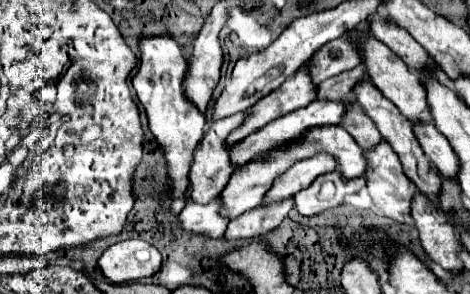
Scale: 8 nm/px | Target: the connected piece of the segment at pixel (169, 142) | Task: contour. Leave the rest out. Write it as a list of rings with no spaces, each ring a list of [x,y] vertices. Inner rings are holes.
[[[154,36],[154,38],[140,38],[140,66],[136,76],[132,78],[134,90],[142,106],[146,108],[150,130],[164,154],[168,166],[168,180],[170,180],[170,198],[172,214],[180,214],[186,206],[186,190],[188,190],[188,172],[192,164],[192,154],[198,142],[204,136],[206,118],[182,98],[182,74],[186,74],[186,58],[182,56],[182,48],[172,36]]]

